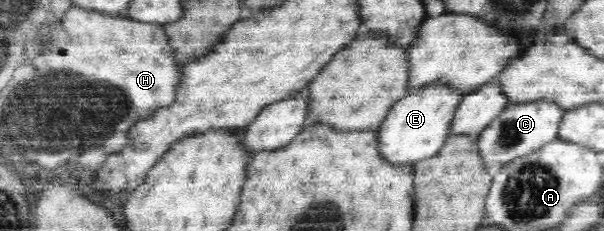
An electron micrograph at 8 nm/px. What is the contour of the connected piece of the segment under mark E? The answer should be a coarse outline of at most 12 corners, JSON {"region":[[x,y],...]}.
{"region":[[444,85],[409,88],[375,141],[404,165],[436,155],[463,95]]}

